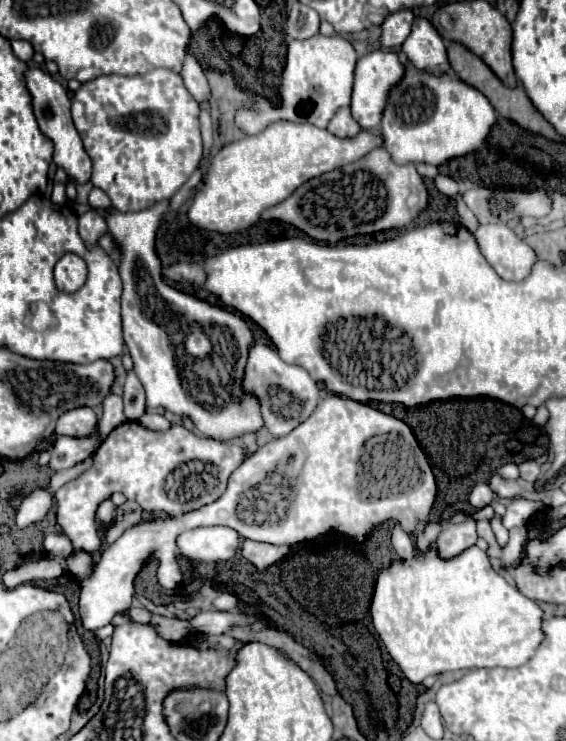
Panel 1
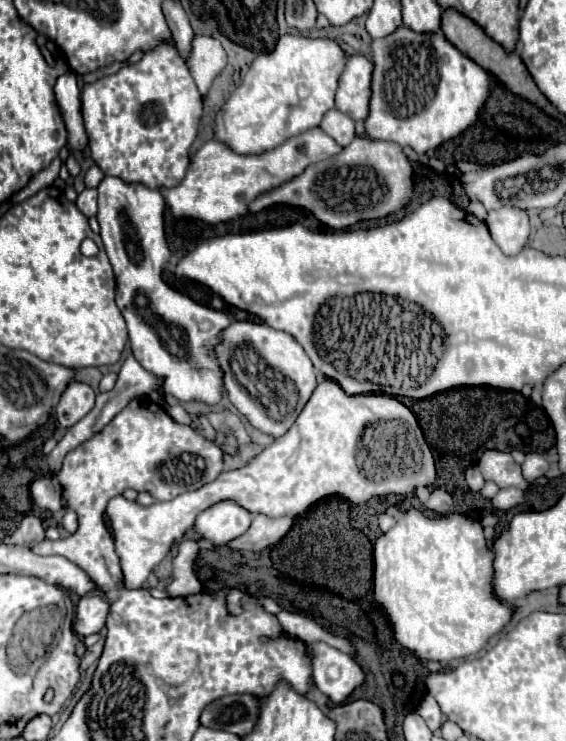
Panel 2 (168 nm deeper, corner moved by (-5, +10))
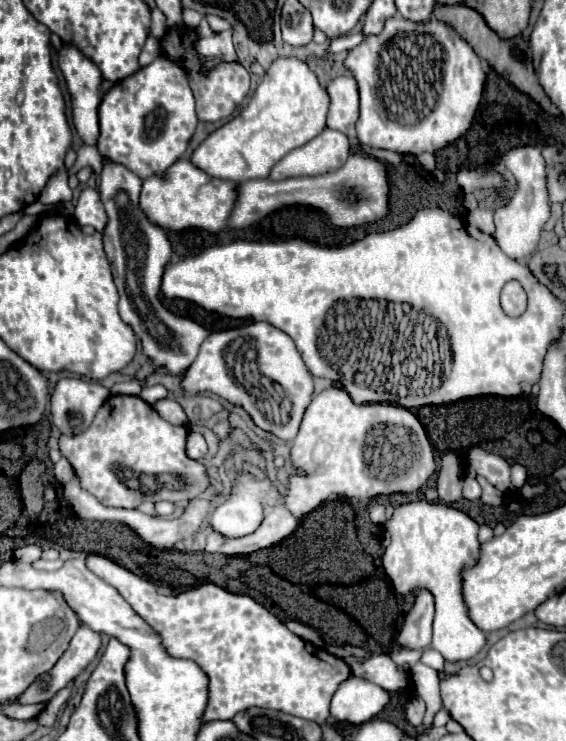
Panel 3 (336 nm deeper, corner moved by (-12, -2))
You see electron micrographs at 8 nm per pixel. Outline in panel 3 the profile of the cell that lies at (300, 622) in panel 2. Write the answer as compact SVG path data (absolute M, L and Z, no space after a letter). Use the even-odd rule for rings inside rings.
M370 654L364 658L358 656L340 656L352 670L354 676L368 678L370 682L382 686L384 690L400 690L406 686L406 672L398 668L386 654Z

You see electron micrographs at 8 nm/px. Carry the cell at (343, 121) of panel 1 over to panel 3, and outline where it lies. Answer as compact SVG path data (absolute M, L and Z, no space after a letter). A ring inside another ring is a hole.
M326 128L314 140L302 148L286 154L270 172L272 180L284 180L292 176L316 176L340 168L350 156L348 136Z

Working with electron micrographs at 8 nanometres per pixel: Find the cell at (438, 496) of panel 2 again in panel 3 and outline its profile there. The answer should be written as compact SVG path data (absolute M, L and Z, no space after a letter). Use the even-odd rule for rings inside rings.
M452 452L442 456L442 468L438 472L438 494L446 506L450 506L462 498L460 462L458 462L458 456Z

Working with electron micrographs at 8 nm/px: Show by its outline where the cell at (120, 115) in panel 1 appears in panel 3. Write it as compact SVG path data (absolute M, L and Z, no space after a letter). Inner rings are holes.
M158 56L146 68L114 84L98 106L98 150L112 164L122 164L142 180L166 176L168 168L182 158L198 126L196 102L186 70L170 58Z

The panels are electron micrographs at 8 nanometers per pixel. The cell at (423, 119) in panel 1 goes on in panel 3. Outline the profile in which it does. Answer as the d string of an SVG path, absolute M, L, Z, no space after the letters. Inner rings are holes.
M394 16L386 22L382 34L370 36L360 46L350 50L344 64L352 70L360 88L360 120L356 124L360 142L370 148L382 148L412 156L424 152L434 154L468 132L480 106L486 82L482 60L464 40L460 40L460 36L456 36L456 32L452 32L452 28L438 20L416 24Z

